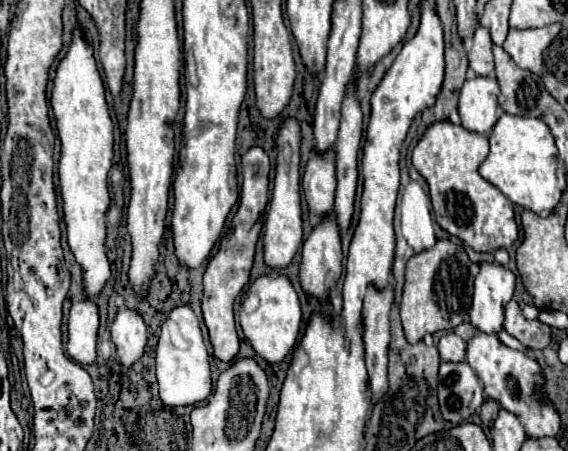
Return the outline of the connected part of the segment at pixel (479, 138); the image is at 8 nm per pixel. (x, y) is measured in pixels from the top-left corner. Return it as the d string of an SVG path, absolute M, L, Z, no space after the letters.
M449 121L433 123L413 149L413 167L429 185L435 221L449 235L461 239L479 253L509 249L519 237L513 203L497 187L487 183L477 171L487 155L487 135L471 133Z

